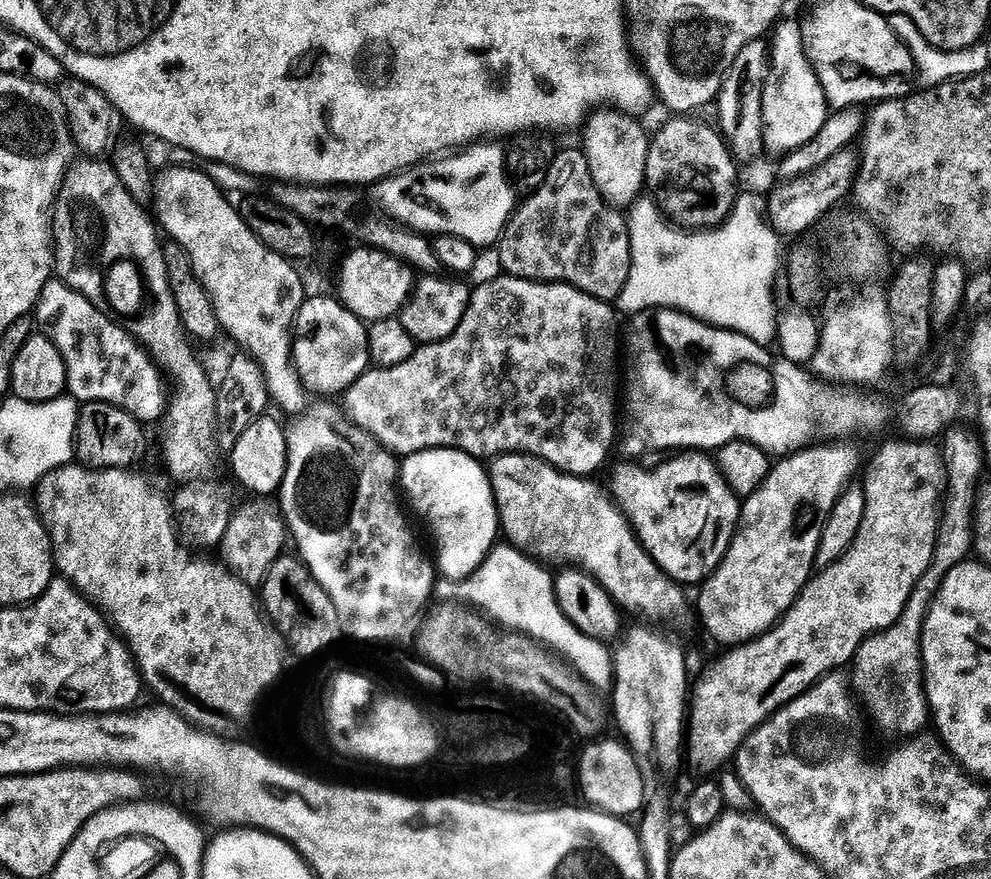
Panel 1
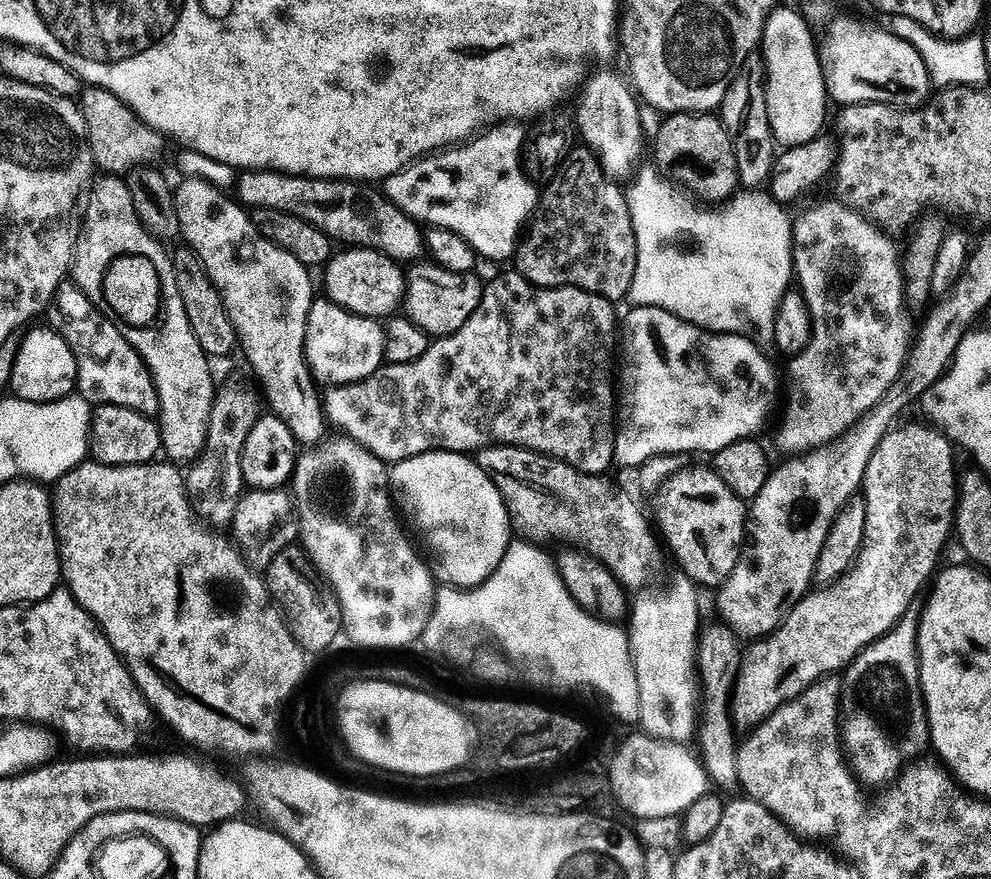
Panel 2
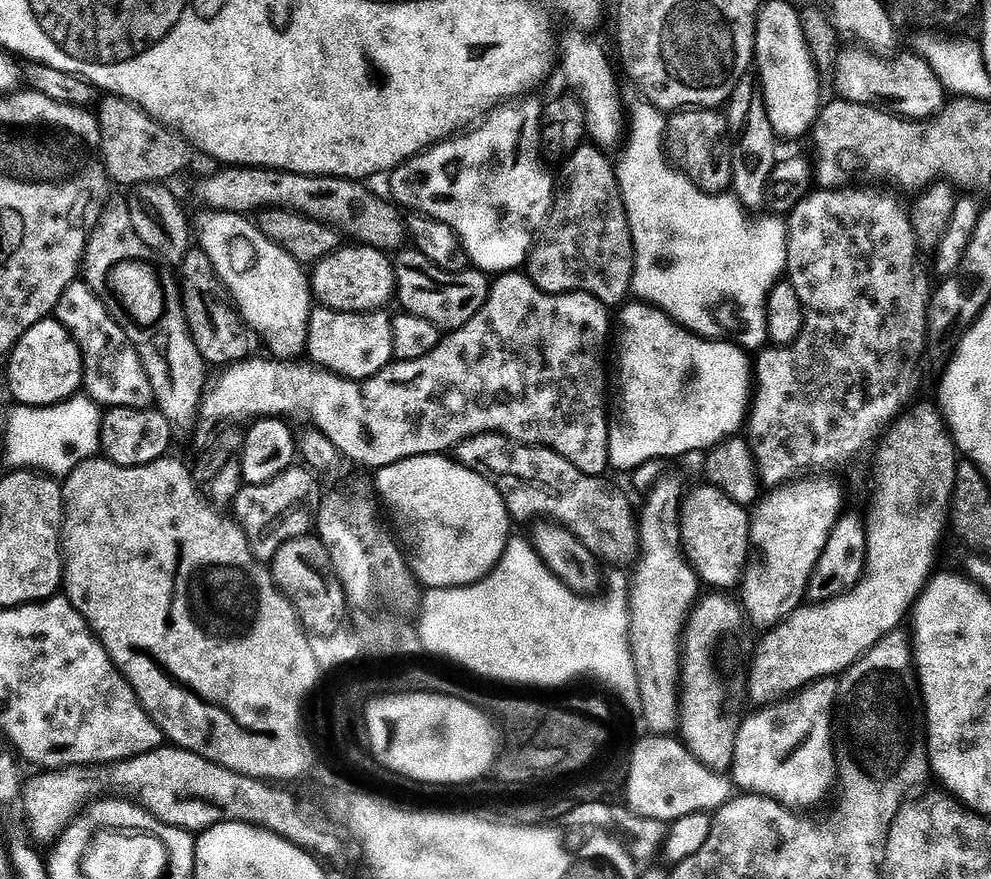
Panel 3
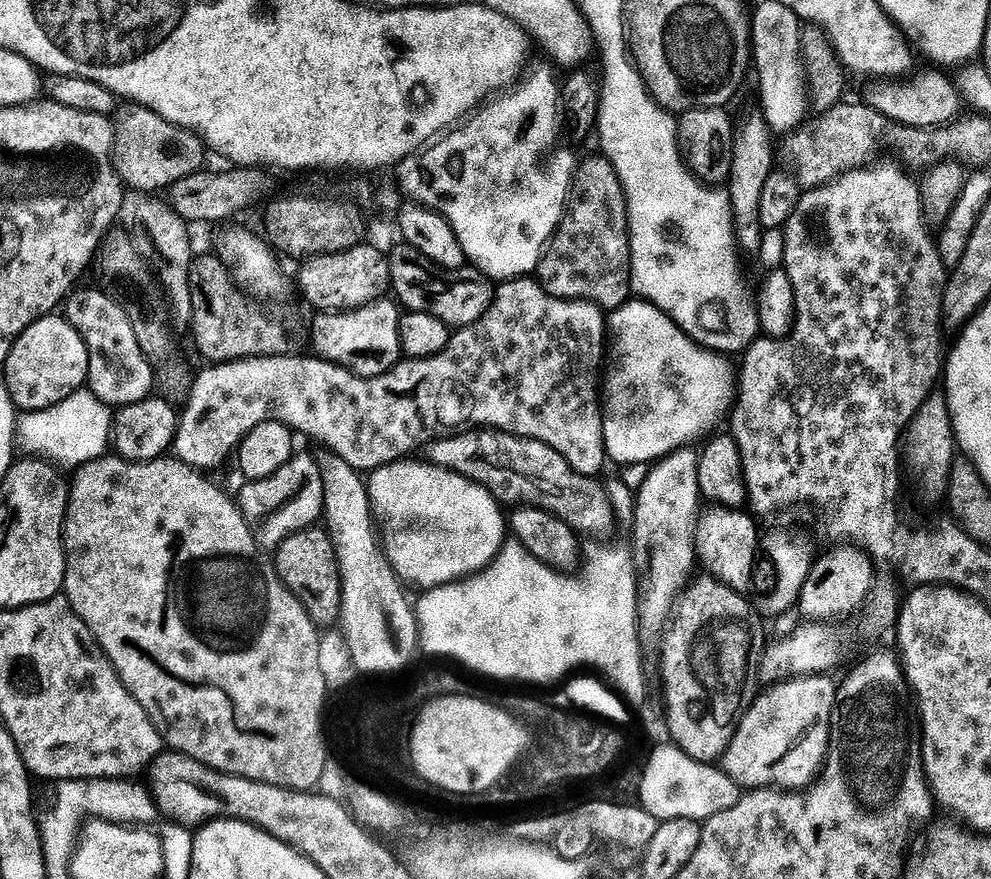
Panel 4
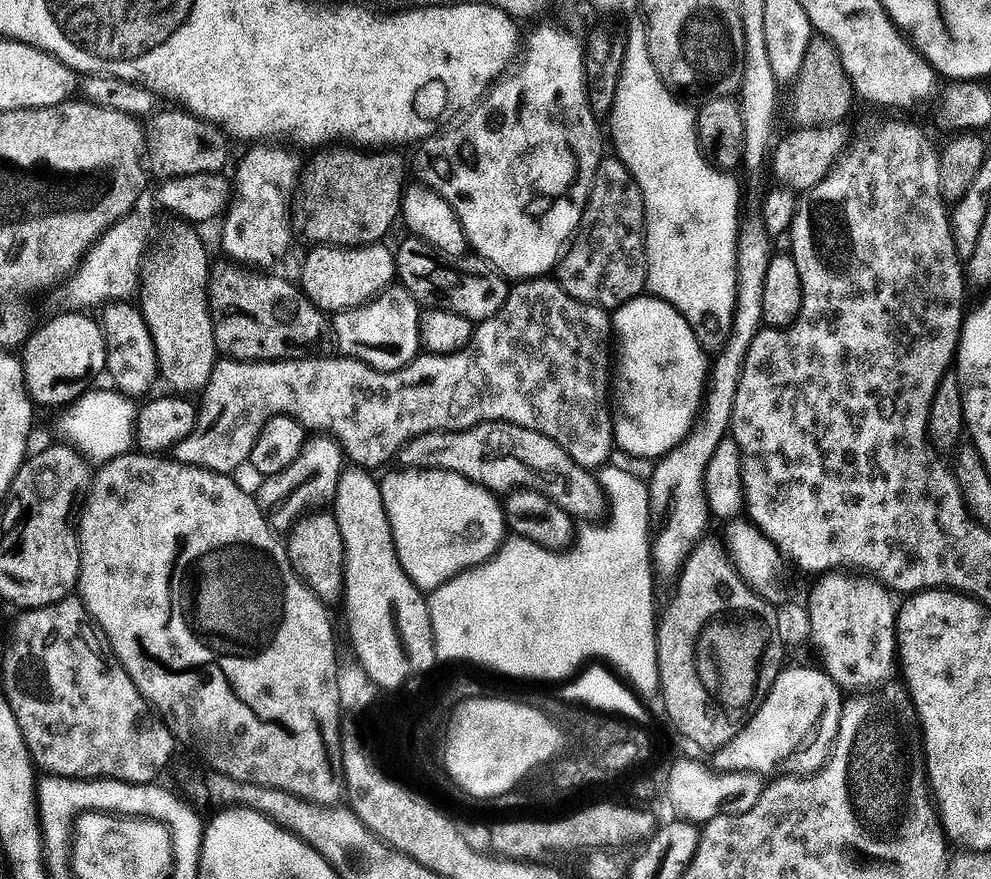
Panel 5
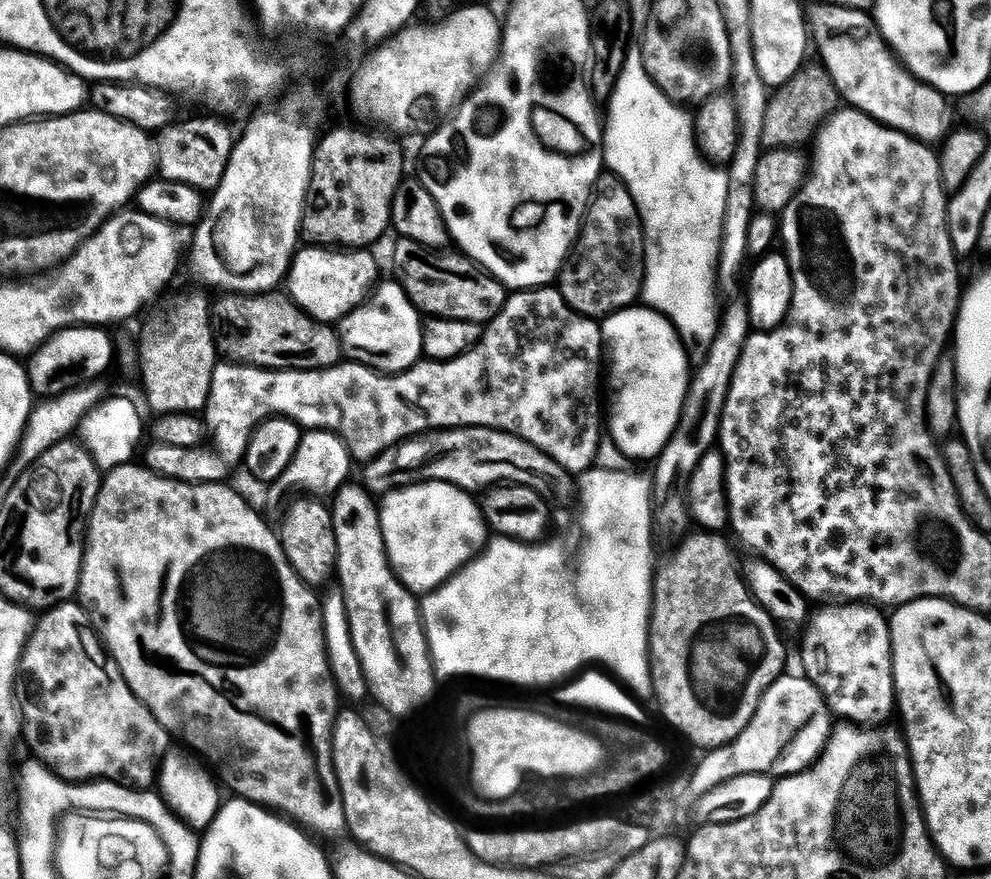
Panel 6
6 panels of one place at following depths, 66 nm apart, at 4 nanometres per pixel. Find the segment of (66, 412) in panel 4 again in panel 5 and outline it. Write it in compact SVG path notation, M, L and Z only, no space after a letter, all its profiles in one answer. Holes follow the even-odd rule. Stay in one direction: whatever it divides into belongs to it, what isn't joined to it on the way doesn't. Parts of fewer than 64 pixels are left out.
M87 392L75 401L64 420L67 443L93 465L108 464L114 458L127 456L133 451L136 439L137 405L122 392Z

